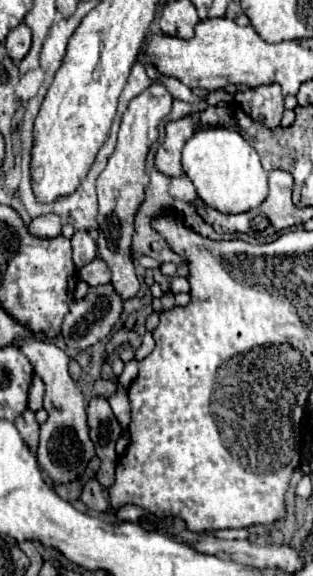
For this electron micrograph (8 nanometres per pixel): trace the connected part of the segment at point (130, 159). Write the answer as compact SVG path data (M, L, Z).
M152 84L152 88L148 88L146 92L142 92L128 104L128 110L124 112L122 126L118 132L116 150L112 152L108 166L102 170L102 174L96 180L96 192L98 192L98 204L100 204L98 254L110 266L112 284L114 284L116 292L122 294L124 300L134 298L140 288L140 282L134 274L134 266L132 266L132 258L130 258L130 240L134 234L134 214L144 200L144 190L148 184L146 156L148 156L152 144L158 140L158 124L162 122L162 118L168 116L170 108L172 108L172 100L174 98L170 96L170 92L164 86Z

